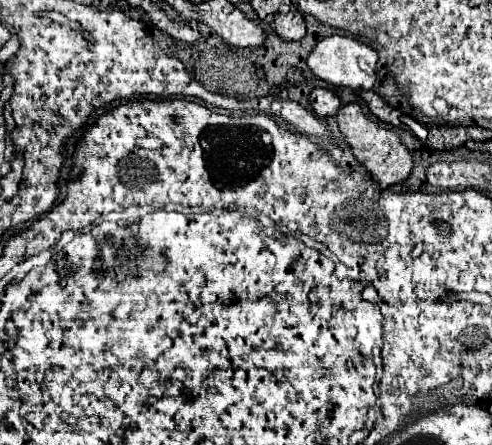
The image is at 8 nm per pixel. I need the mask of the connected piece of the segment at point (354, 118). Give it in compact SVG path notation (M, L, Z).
M352 102L352 104L342 106L342 108L338 110L338 114L336 114L336 120L338 120L338 126L340 126L340 130L342 130L344 138L346 138L346 142L352 146L352 152L354 152L356 160L358 160L364 168L368 168L370 176L372 176L382 188L388 188L388 186L392 186L392 184L400 184L400 182L404 182L404 180L410 176L410 172L412 172L412 168L414 168L410 150L400 142L400 138L398 138L394 132L390 132L390 130L382 128L378 122L370 120L370 118L362 112L362 108L360 108L358 104Z

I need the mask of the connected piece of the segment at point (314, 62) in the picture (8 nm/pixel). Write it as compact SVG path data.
M340 34L322 38L308 56L308 66L320 80L336 88L352 88L352 90L370 90L374 86L376 62L378 62L378 52L370 44Z

